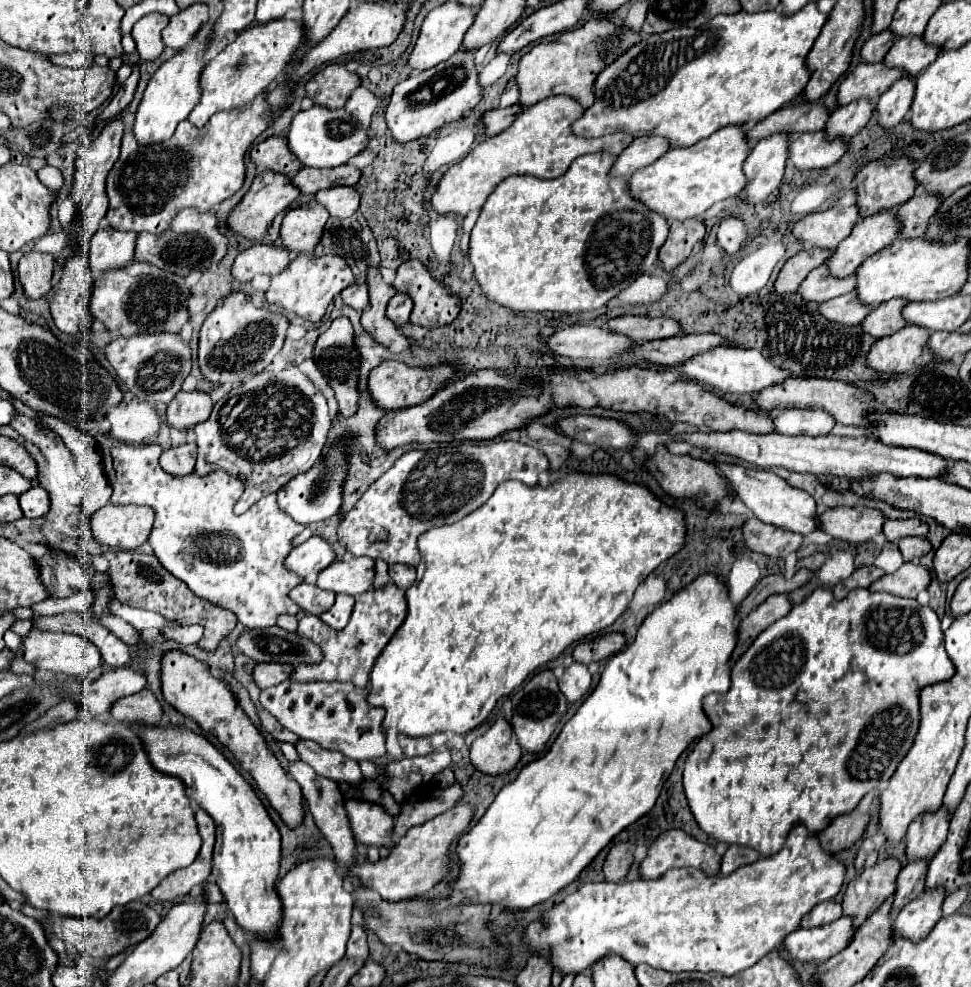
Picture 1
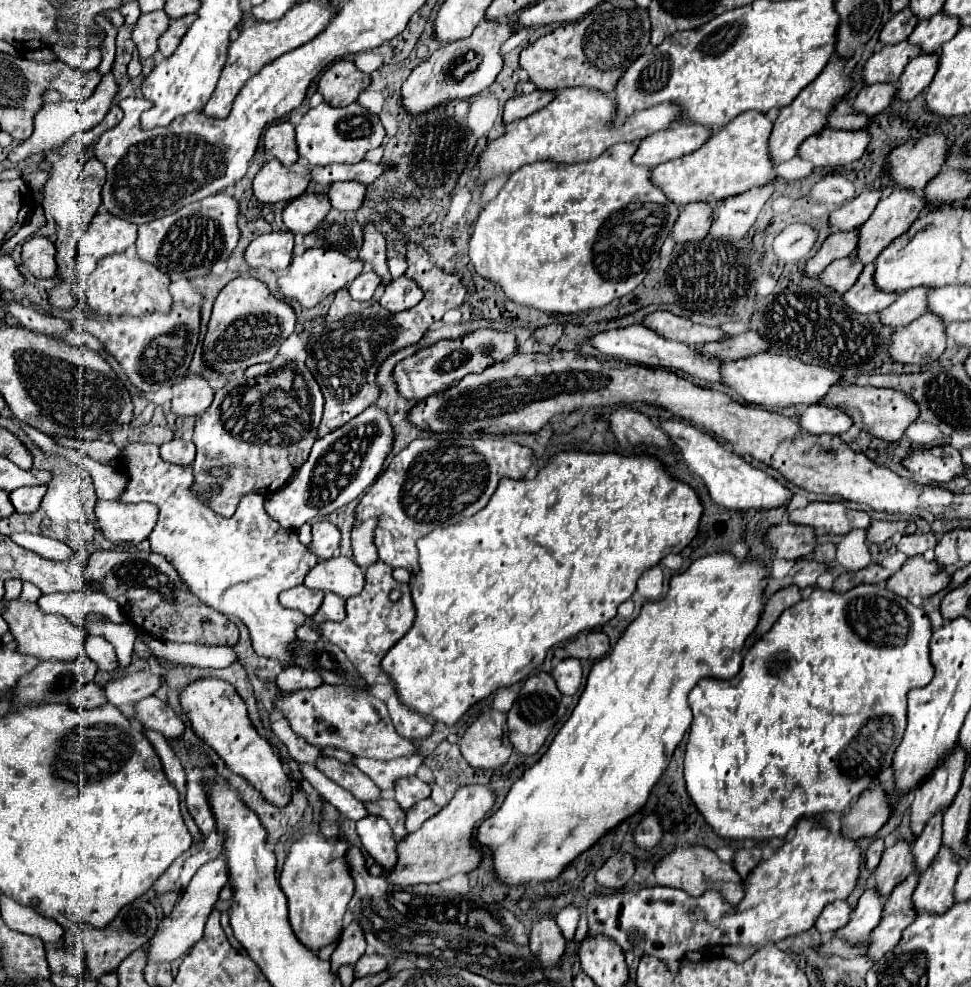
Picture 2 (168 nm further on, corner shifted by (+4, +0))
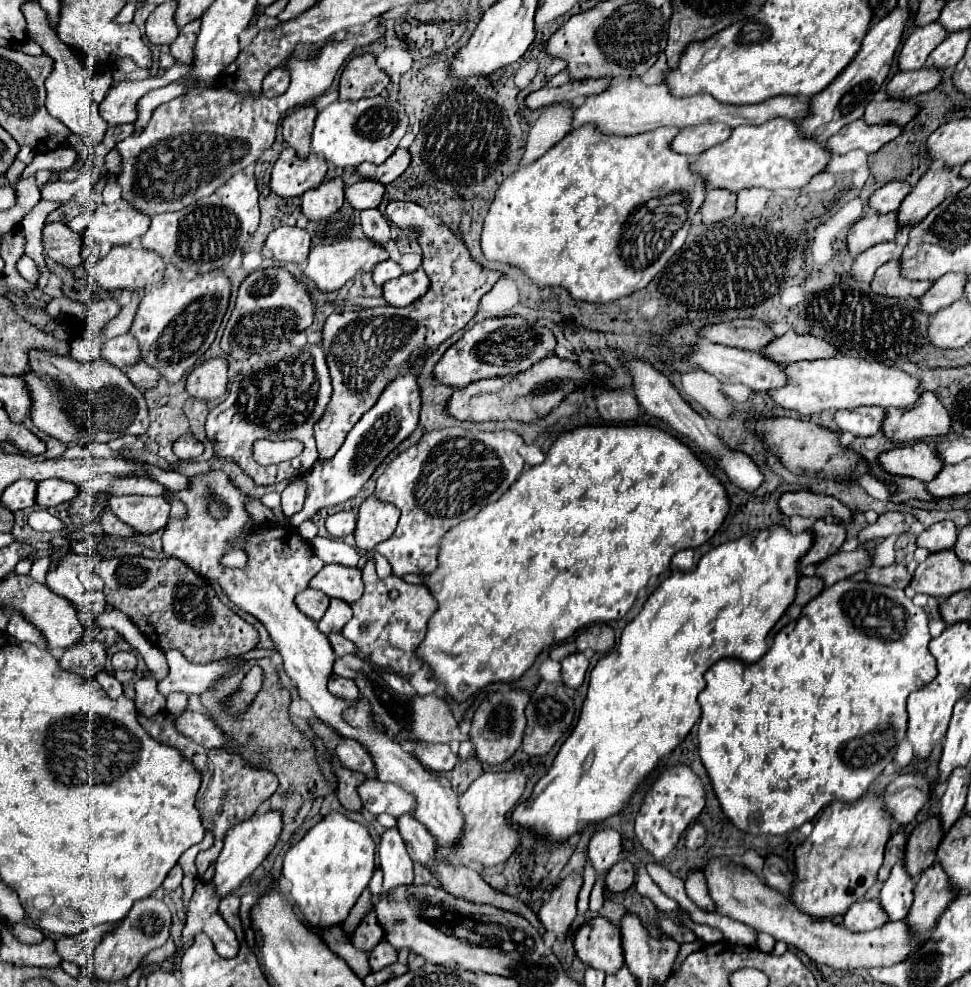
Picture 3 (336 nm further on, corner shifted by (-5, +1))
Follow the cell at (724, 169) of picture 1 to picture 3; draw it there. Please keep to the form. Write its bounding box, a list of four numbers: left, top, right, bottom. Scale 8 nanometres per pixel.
[691,117,831,193]

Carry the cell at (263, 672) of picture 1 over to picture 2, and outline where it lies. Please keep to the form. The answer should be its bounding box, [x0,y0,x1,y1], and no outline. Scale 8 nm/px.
[278,668,324,692]

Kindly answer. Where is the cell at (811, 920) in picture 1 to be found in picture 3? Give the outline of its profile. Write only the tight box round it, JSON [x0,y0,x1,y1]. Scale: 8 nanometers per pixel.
[843,901,887,931]

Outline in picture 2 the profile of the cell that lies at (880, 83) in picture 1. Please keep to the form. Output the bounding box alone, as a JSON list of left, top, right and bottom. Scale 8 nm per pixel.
[864,40,922,84]

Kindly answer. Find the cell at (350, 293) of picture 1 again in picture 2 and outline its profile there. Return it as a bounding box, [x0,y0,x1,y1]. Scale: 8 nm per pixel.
[348,266,382,300]

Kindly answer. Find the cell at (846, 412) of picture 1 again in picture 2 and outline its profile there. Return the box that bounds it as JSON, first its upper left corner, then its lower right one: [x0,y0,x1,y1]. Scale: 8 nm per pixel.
[822,386,920,442]

